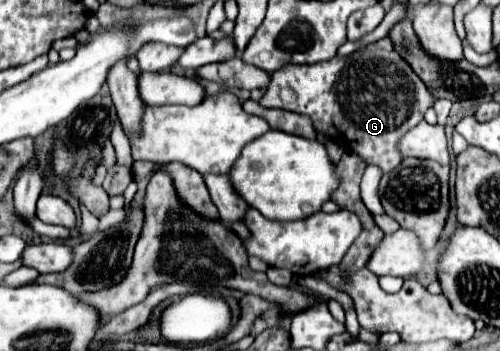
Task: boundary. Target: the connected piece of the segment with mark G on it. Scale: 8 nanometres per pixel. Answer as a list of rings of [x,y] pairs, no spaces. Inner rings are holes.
[[[384,37],[348,57],[336,55],[312,65],[284,65],[272,75],[268,93],[258,103],[308,115],[316,131],[326,133],[344,151],[356,153],[388,173],[404,161],[398,149],[400,137],[424,119],[426,109],[434,105],[434,97],[412,67],[392,49],[390,39]],[[286,91],[292,93],[292,101],[284,101]]]

